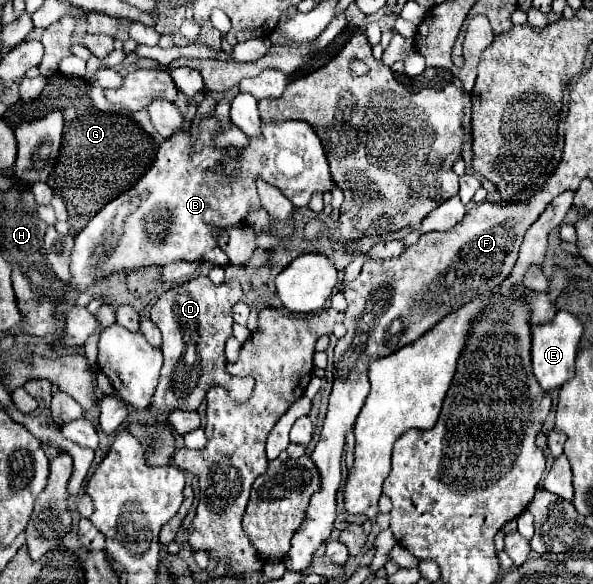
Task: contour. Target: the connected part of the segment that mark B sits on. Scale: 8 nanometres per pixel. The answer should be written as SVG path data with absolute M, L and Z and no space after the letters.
M215 112L211 116L199 120L199 130L195 136L195 144L191 142L191 130L177 130L171 138L157 146L157 154L149 170L139 178L135 188L119 194L115 200L107 202L103 210L99 210L93 220L75 236L75 246L71 252L71 280L65 284L67 292L85 292L97 280L107 278L111 274L143 270L149 266L167 266L175 260L185 262L211 262L217 266L229 266L227 254L219 248L213 230L227 230L239 224L245 224L247 214L251 210L261 208L257 196L257 178L267 184L275 184L293 204L307 206L315 192L333 190L335 182L329 174L329 164L321 146L319 136L307 122L265 122L261 124L261 136L249 138L245 148L239 148L237 156L231 154L229 148L215 148L213 138L221 130L219 118Z

